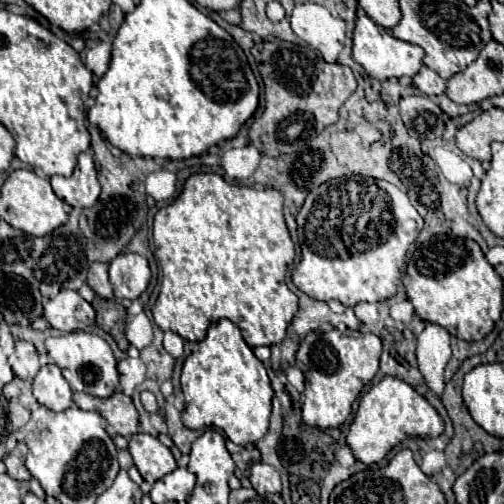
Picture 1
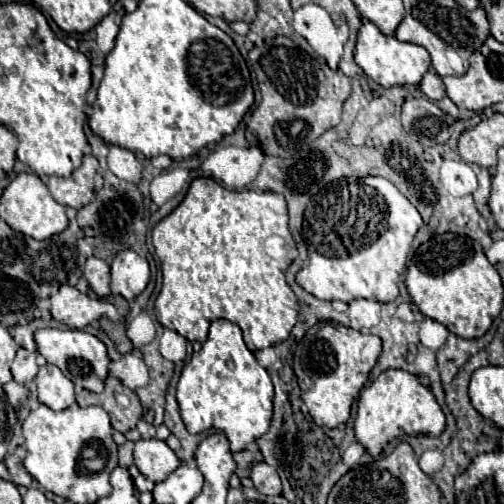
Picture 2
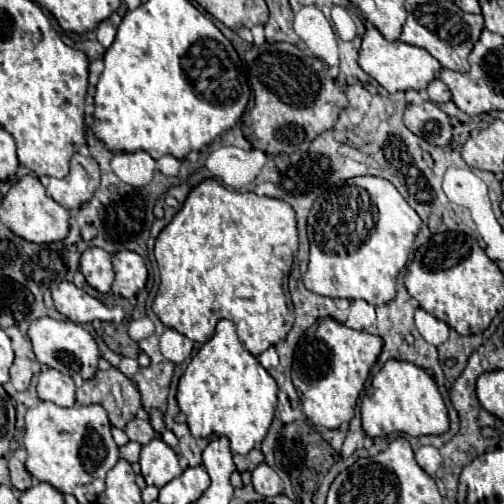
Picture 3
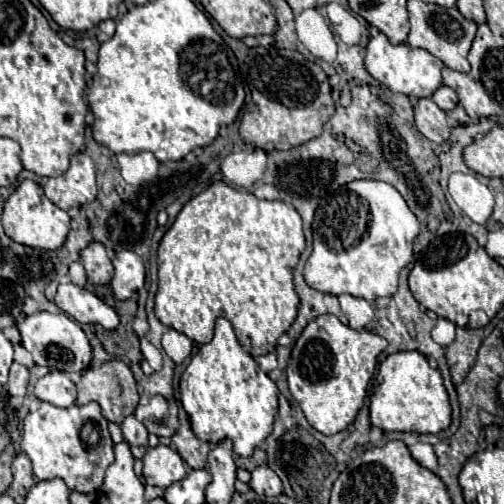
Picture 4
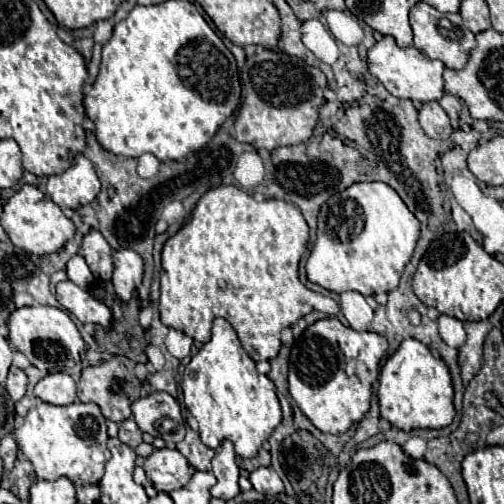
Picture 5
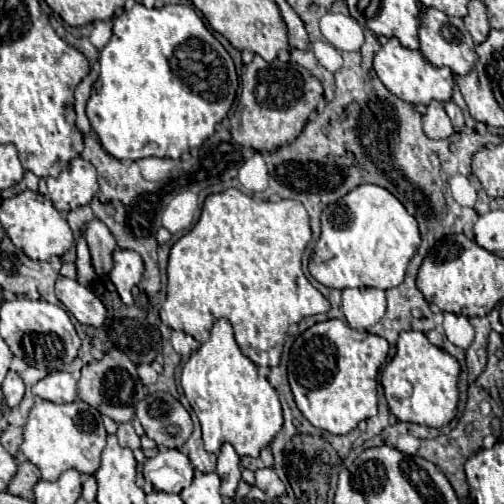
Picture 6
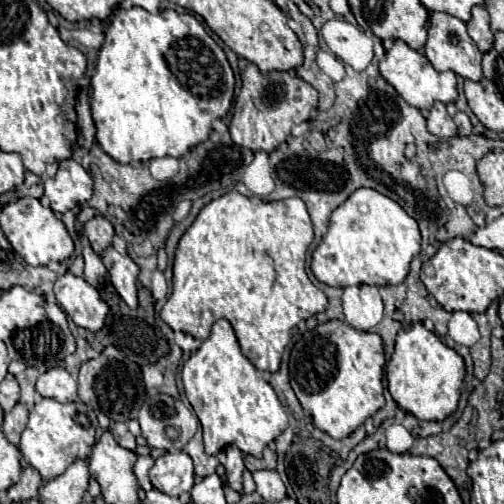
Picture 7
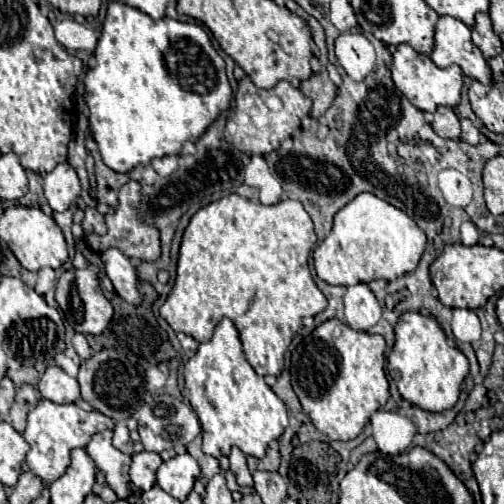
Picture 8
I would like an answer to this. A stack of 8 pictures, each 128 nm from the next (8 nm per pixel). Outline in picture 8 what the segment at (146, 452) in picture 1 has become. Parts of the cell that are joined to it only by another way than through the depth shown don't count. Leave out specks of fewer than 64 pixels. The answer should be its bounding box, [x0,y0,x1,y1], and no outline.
[156,452,200,502]

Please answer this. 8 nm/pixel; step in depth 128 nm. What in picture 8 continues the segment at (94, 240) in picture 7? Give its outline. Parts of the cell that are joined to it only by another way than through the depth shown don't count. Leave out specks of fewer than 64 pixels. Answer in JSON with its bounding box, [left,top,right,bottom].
[82,206,104,234]

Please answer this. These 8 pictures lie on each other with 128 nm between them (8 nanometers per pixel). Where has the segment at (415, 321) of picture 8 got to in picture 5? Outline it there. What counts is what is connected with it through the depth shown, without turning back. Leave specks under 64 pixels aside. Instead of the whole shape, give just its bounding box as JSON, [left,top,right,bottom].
[378,338,454,432]

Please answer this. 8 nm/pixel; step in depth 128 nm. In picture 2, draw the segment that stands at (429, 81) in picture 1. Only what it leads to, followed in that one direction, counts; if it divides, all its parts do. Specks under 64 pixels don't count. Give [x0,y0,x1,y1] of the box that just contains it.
[418,72,446,100]

